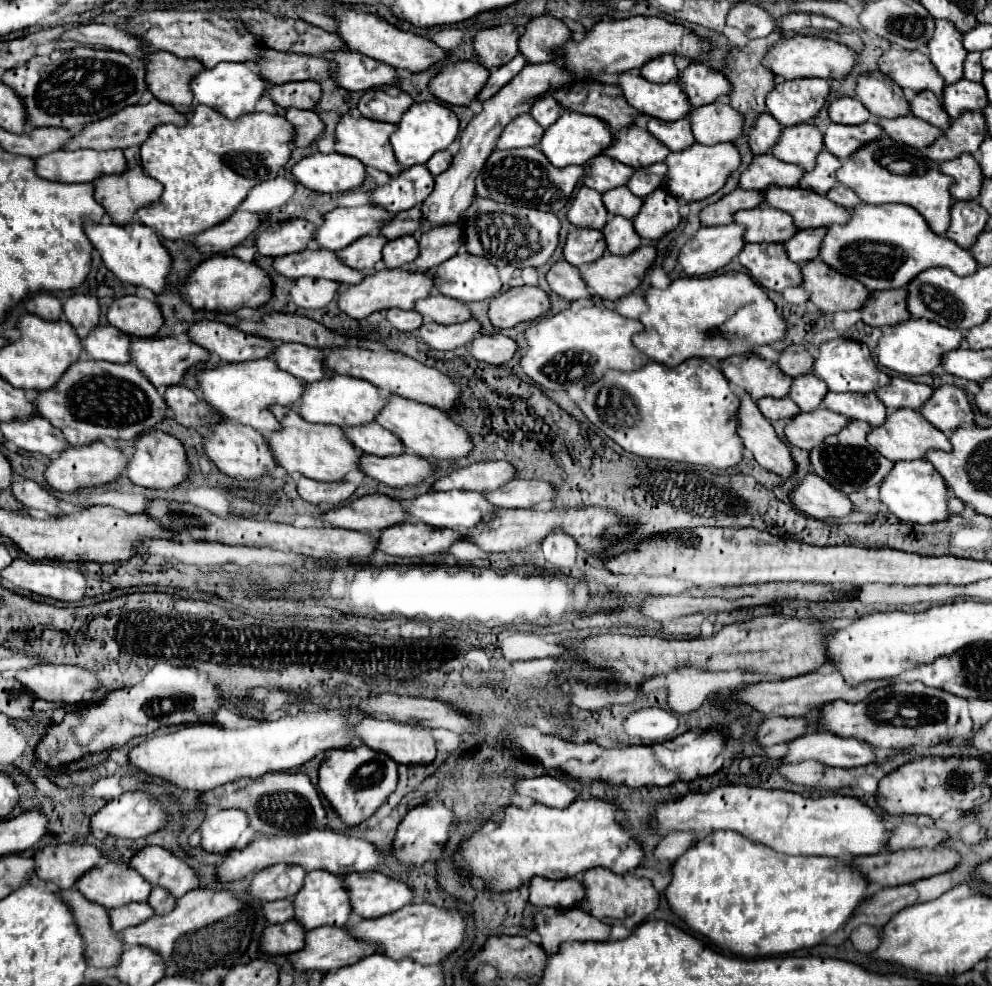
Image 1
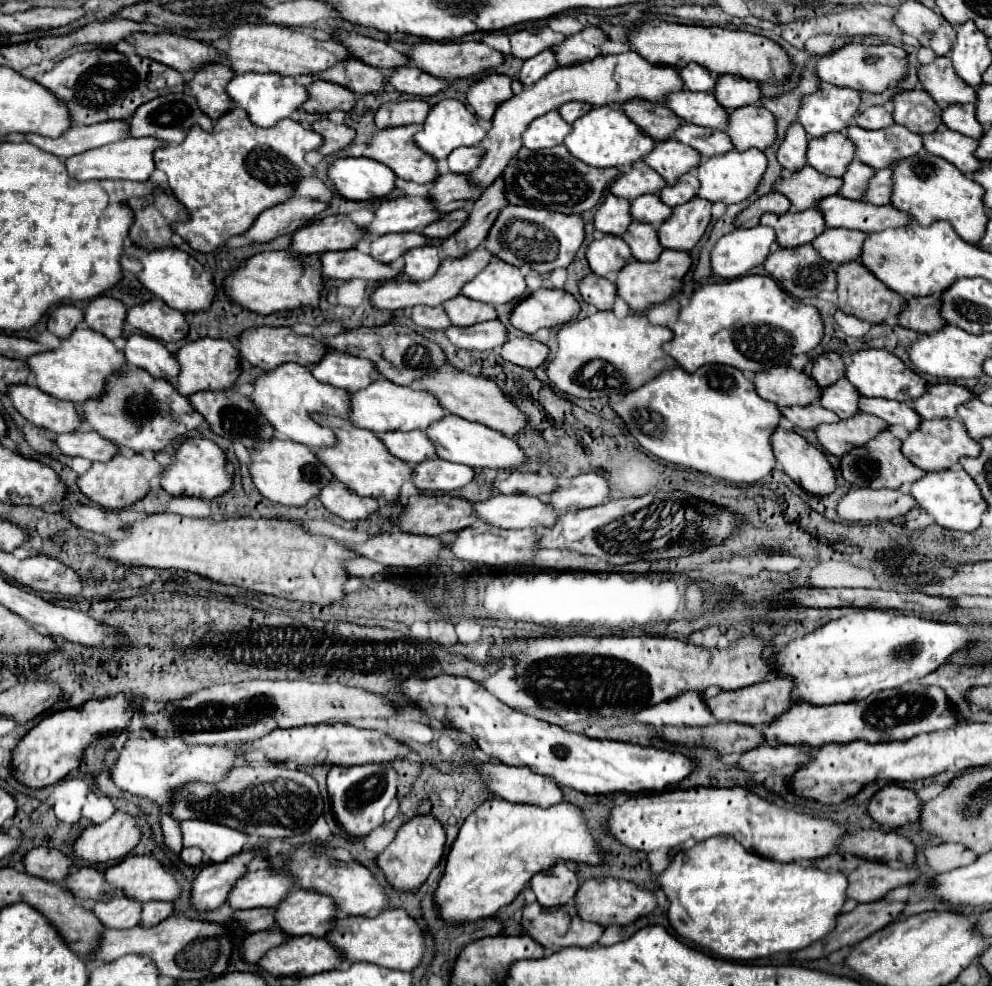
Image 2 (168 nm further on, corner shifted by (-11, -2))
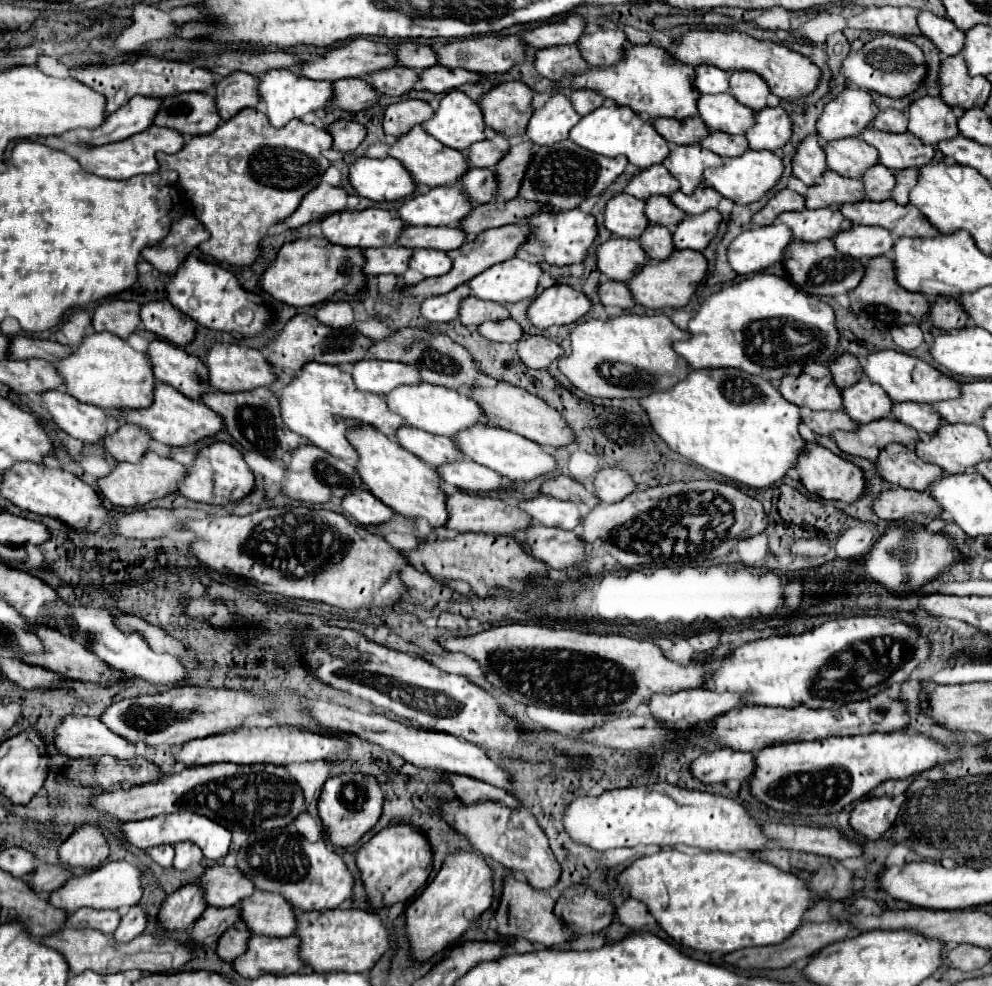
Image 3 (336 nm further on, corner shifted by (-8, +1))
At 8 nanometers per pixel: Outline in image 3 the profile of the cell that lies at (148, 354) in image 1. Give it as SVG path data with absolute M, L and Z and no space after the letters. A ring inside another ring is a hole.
M214 344L208 352L206 360L208 372L210 372L210 386L222 392L242 392L242 390L254 390L260 386L270 386L276 380L276 374L272 370L272 364L266 360L266 356L260 350L248 348L248 346L236 346L236 344Z

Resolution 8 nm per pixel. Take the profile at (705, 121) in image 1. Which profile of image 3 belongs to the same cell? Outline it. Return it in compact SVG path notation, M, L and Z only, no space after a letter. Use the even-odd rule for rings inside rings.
M782 106L764 108L756 114L756 126L746 132L752 150L778 150L792 138L792 122Z

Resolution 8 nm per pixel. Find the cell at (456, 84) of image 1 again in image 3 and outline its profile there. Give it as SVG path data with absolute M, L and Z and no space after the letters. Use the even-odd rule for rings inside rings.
M506 82L492 88L480 102L484 122L508 138L524 136L532 116L532 94L522 82Z

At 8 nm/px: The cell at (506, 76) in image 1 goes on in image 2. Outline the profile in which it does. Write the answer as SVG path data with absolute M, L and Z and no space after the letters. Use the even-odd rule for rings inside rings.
M541 51L539 55L535 55L535 57L531 57L523 63L521 73L519 73L519 81L523 85L533 85L537 79L541 79L549 71L553 71L553 67L557 67L553 53L551 51Z

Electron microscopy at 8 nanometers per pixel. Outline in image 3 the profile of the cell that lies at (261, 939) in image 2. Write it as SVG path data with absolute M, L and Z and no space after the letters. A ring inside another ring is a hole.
M240 922L232 924L220 938L218 938L218 946L216 946L216 954L226 960L232 962L236 956L240 956L242 952L246 952L246 944L250 938L250 930Z

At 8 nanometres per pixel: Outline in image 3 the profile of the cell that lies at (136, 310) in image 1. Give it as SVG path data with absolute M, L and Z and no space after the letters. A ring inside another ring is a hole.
M168 300L144 304L140 316L148 332L170 340L176 346L186 346L196 336L196 322L190 316L182 314L178 308L174 308Z

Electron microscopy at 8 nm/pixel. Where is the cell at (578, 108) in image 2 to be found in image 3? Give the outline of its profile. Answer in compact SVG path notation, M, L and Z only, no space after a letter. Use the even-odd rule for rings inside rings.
M580 88L580 90L574 90L574 92L570 94L570 100L572 100L576 112L578 112L580 116L586 116L586 114L590 114L592 110L596 110L598 106L602 106L606 98L604 98L602 94L598 94L598 92L588 90L588 88Z

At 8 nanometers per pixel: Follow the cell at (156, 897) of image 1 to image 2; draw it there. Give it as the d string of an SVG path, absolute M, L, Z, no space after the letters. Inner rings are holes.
M149 901L143 905L143 921L141 925L157 925L173 913L173 903L167 901Z

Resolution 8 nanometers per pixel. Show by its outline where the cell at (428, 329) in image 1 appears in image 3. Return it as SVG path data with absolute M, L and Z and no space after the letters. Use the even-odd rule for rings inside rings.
M512 318L502 320L502 322L484 322L476 328L482 336L496 340L496 342L508 342L508 344L518 344L524 338L524 330L520 324Z

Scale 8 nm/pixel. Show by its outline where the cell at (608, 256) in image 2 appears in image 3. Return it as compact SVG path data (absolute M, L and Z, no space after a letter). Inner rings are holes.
M612 238L598 248L598 268L612 280L628 282L630 276L648 262L650 258L638 240Z

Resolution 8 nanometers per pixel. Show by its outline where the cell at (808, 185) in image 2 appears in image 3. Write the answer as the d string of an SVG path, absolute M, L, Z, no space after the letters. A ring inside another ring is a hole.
M826 170L822 182L808 188L806 208L810 210L834 208L840 204L852 204L862 200L866 200L866 194L864 194L864 184L860 180L844 178L832 170Z

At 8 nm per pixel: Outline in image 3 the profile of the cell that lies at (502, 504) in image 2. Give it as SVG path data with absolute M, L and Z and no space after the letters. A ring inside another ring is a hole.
M538 496L532 500L522 500L518 506L534 520L534 524L562 530L576 530L582 524L582 516L574 502L564 502L552 496Z

